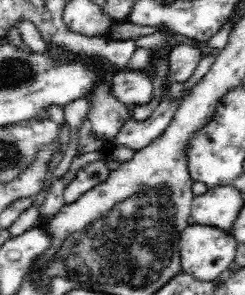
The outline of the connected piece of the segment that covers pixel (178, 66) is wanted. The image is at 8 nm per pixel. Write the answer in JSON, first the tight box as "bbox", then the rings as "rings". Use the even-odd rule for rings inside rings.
{"bbox":[167,43,203,82],"rings":[[[178,43],[169,52],[169,72],[167,81],[186,82],[193,74],[197,65],[203,58],[203,52],[199,47],[189,43]]]}

